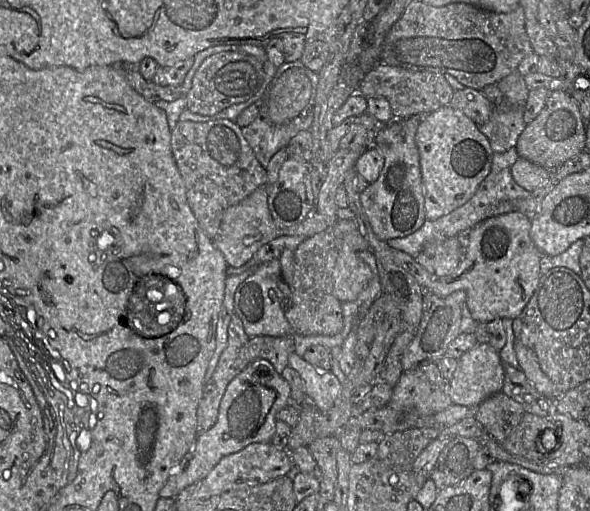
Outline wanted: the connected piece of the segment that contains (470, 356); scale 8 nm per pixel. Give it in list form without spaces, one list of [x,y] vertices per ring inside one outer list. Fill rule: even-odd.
[[[478,343],[459,359],[449,382],[453,404],[477,408],[489,396],[502,391],[504,365],[499,351]]]

